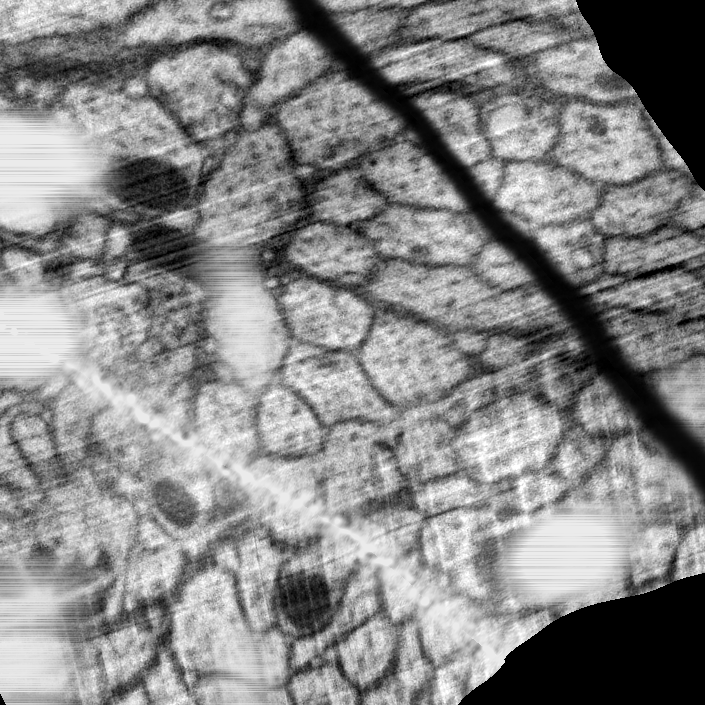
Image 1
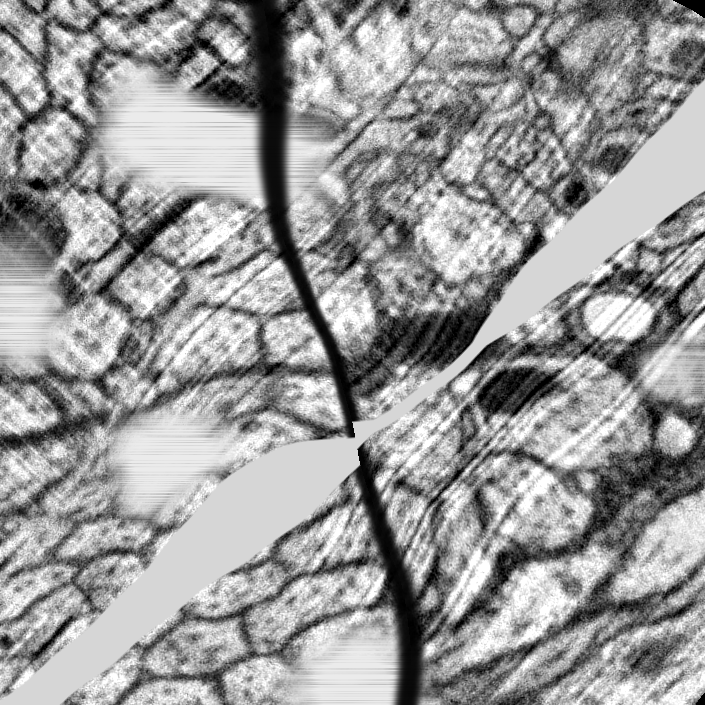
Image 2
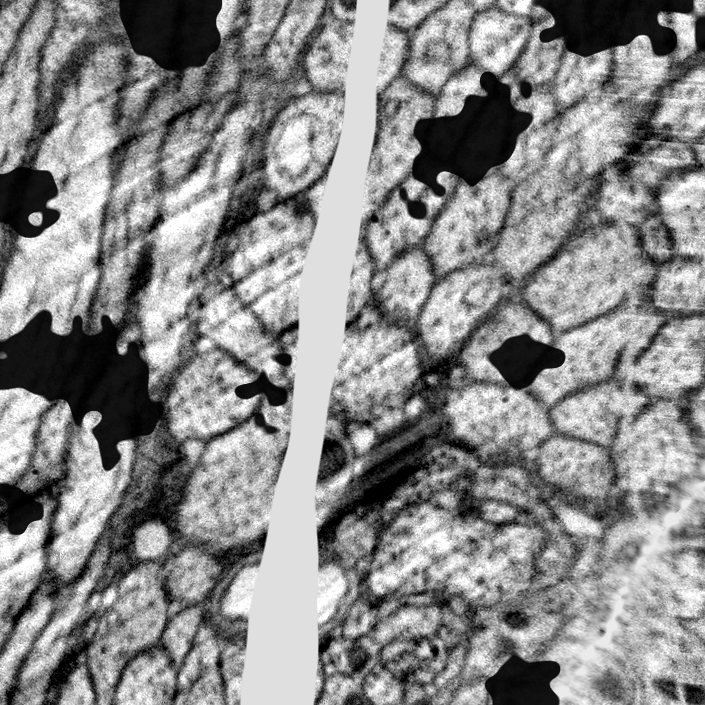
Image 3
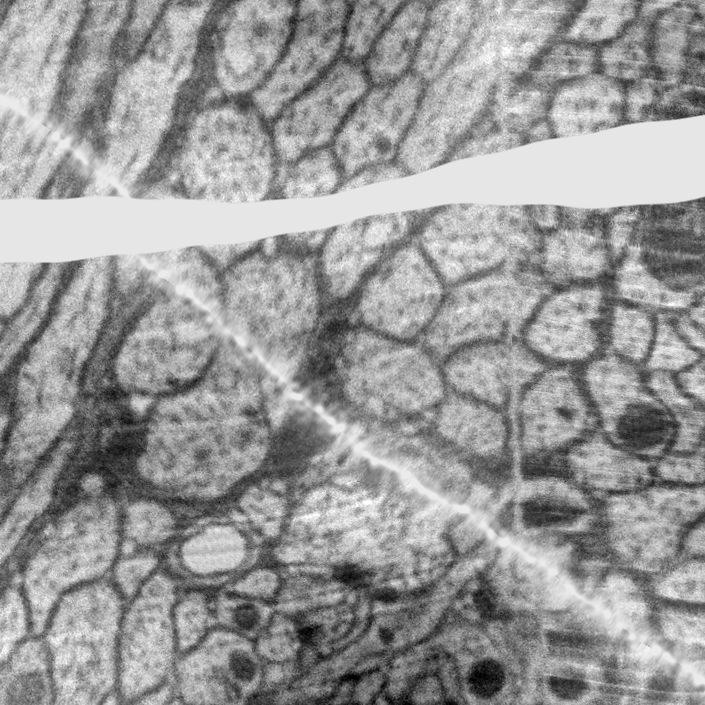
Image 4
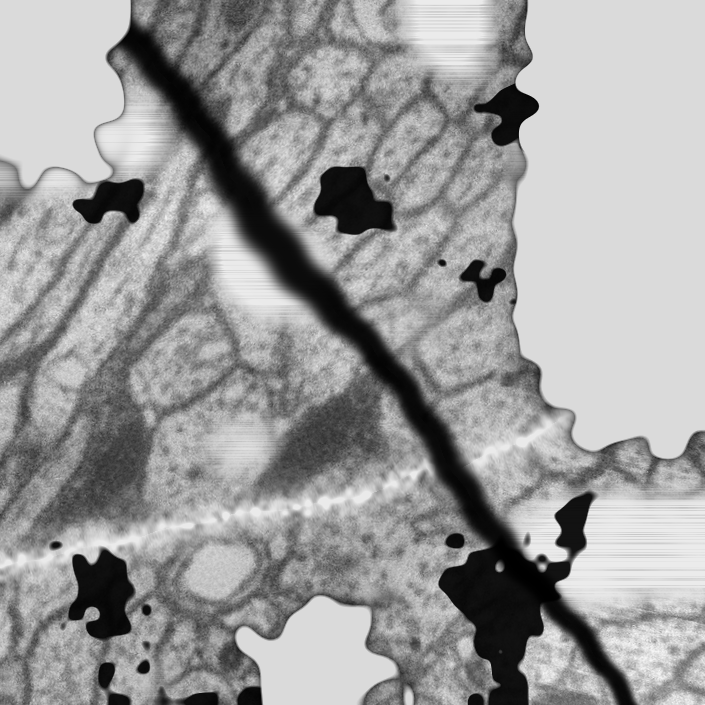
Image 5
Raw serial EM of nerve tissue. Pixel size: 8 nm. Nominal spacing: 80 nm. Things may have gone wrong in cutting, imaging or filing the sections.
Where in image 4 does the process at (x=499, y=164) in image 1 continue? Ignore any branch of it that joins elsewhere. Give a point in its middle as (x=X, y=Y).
(x=320, y=20)

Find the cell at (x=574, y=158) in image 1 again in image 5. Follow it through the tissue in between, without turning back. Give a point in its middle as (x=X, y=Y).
(x=386, y=7)

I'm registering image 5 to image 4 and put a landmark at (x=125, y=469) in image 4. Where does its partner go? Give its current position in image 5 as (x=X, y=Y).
(x=111, y=492)

